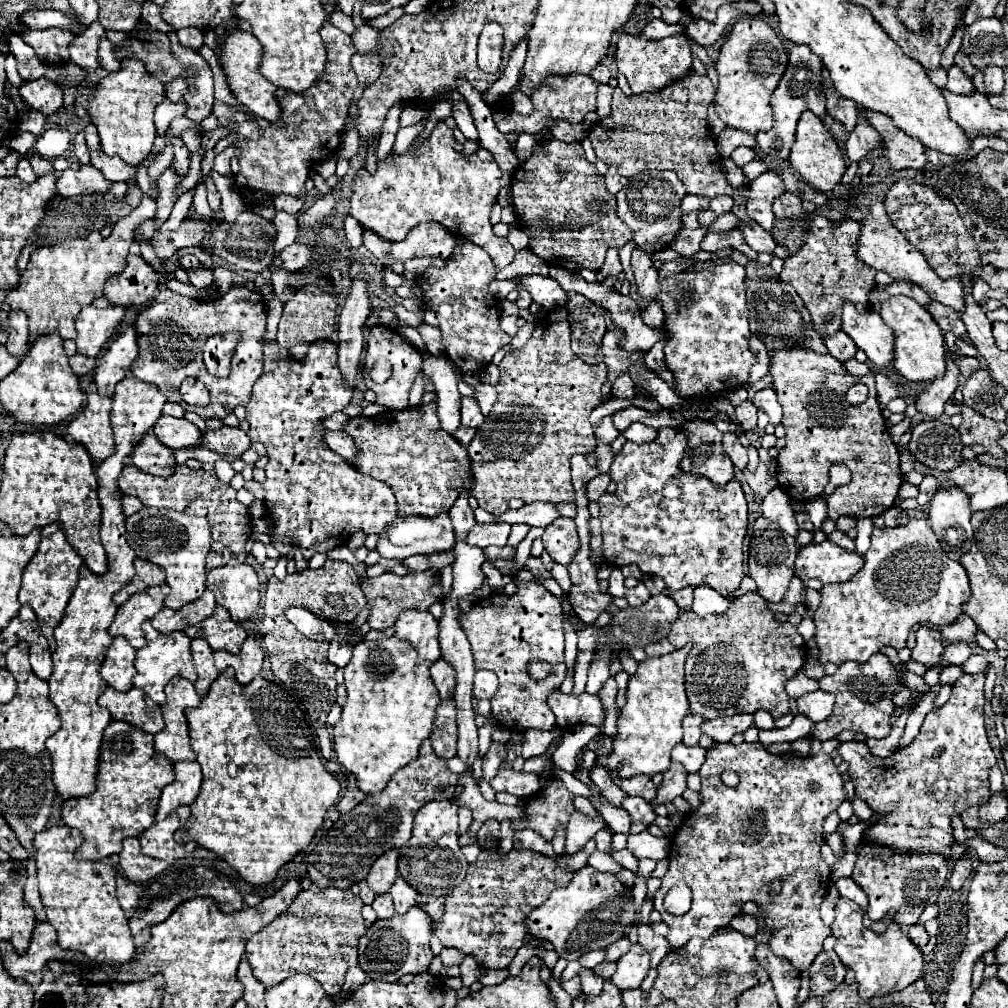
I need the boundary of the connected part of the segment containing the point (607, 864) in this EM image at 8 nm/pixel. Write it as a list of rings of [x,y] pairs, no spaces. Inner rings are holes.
[[[593,851],[589,855],[589,865],[599,871],[609,871],[609,873],[619,873],[623,869],[615,859],[609,859],[609,855],[601,853],[601,851]]]

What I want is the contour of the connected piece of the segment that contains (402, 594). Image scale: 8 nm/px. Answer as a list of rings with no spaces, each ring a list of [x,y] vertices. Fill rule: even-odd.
[[[429,569],[423,573],[409,573],[405,577],[385,573],[385,575],[379,575],[373,579],[363,579],[361,587],[363,587],[363,593],[367,597],[367,603],[371,605],[371,615],[369,615],[367,623],[371,625],[371,629],[377,629],[377,631],[385,631],[389,627],[393,627],[395,619],[405,609],[427,611],[443,595],[441,593],[441,575],[435,569]]]

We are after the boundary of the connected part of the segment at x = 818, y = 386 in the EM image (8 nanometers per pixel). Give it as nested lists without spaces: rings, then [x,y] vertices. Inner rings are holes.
[[[787,349],[787,351],[769,351],[771,361],[771,375],[773,375],[773,389],[777,391],[777,401],[783,407],[783,421],[785,427],[785,449],[779,451],[777,457],[777,481],[779,489],[793,497],[795,501],[811,501],[825,495],[825,485],[829,483],[829,467],[833,463],[845,463],[849,471],[853,473],[853,479],[845,487],[837,487],[827,501],[827,515],[831,519],[839,519],[843,515],[847,517],[877,517],[883,511],[887,511],[897,491],[903,483],[901,471],[899,471],[899,451],[895,443],[891,441],[887,433],[887,423],[881,415],[881,405],[877,401],[875,391],[875,375],[867,373],[863,377],[853,377],[845,371],[845,367],[839,361],[833,361],[831,355],[819,355],[819,353],[807,353],[807,349]],[[855,383],[865,383],[869,387],[869,399],[861,405],[851,405],[845,401],[845,393]]]

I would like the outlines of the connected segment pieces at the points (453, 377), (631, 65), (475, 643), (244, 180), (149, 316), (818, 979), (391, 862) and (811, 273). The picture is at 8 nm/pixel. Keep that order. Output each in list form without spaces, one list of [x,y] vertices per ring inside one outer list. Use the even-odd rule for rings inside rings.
[[[419,347],[419,353],[423,355],[423,367],[421,371],[429,377],[433,383],[435,403],[437,403],[437,417],[441,421],[441,427],[447,433],[455,433],[461,425],[459,421],[459,409],[461,409],[461,395],[457,391],[459,383],[459,369],[453,367],[453,363],[447,357],[433,357],[425,351],[425,347]]]
[[[685,31],[681,35],[665,37],[659,41],[647,41],[635,35],[621,33],[615,59],[617,59],[619,73],[625,75],[635,95],[641,95],[645,91],[653,91],[653,93],[661,91],[663,87],[687,77],[693,71],[693,55],[691,55],[691,47],[689,47],[689,39]]]
[[[515,581],[515,595],[489,595],[479,599],[469,613],[461,613],[459,621],[471,643],[477,669],[491,669],[499,677],[499,691],[491,697],[491,713],[495,721],[511,731],[553,729],[555,715],[547,707],[547,695],[565,679],[565,637],[563,607],[541,583]],[[529,659],[543,659],[553,669],[543,681],[533,681],[527,673]]]
[[[325,21],[319,29],[325,51],[327,63],[323,71],[323,79],[311,85],[303,93],[291,93],[285,89],[277,89],[275,97],[281,105],[281,117],[275,123],[263,121],[259,117],[247,115],[245,111],[231,107],[227,103],[215,103],[213,115],[219,121],[219,127],[233,125],[229,133],[235,133],[231,145],[241,149],[239,155],[239,173],[237,173],[237,187],[249,199],[257,201],[271,201],[279,193],[287,193],[293,197],[303,197],[305,193],[305,179],[309,169],[323,160],[313,162],[313,159],[331,158],[339,151],[347,109],[353,99],[353,91],[359,85],[355,71],[351,67],[351,55],[355,47],[351,47],[351,37],[333,27]]]
[[[233,287],[226,297],[212,301],[191,301],[191,319],[189,319],[189,297],[183,297],[175,291],[159,291],[151,303],[135,319],[135,331],[139,331],[139,359],[131,365],[131,371],[137,379],[155,383],[169,401],[177,401],[187,407],[179,397],[179,385],[187,377],[199,379],[209,395],[211,403],[205,409],[195,409],[203,419],[217,417],[223,419],[237,405],[247,405],[251,399],[253,383],[261,377],[263,371],[263,331],[265,331],[265,301],[259,293]],[[233,331],[239,335],[239,345],[233,355],[233,369],[227,379],[219,379],[207,373],[203,365],[203,345],[211,335],[221,335]]]
[[[821,951],[809,967],[809,997],[825,997],[831,989],[839,987],[845,971],[847,969],[835,951]]]
[[[391,849],[391,851],[385,851],[375,861],[375,865],[371,867],[365,881],[373,893],[381,895],[381,893],[389,891],[389,887],[395,883],[395,879],[397,879],[397,849]]]
[[[827,221],[827,223],[810,223],[805,232],[804,244],[801,249],[785,259],[781,279],[789,283],[797,295],[803,299],[807,311],[811,313],[811,321],[815,331],[825,339],[829,335],[835,335],[841,329],[841,307],[845,301],[853,303],[859,313],[865,313],[869,309],[869,293],[875,287],[875,269],[867,267],[861,259],[855,255],[855,239],[859,239],[859,225],[855,221],[841,221],[839,225]],[[807,279],[813,285],[815,291],[807,291]],[[827,313],[833,313],[833,319],[829,323],[823,321]]]

